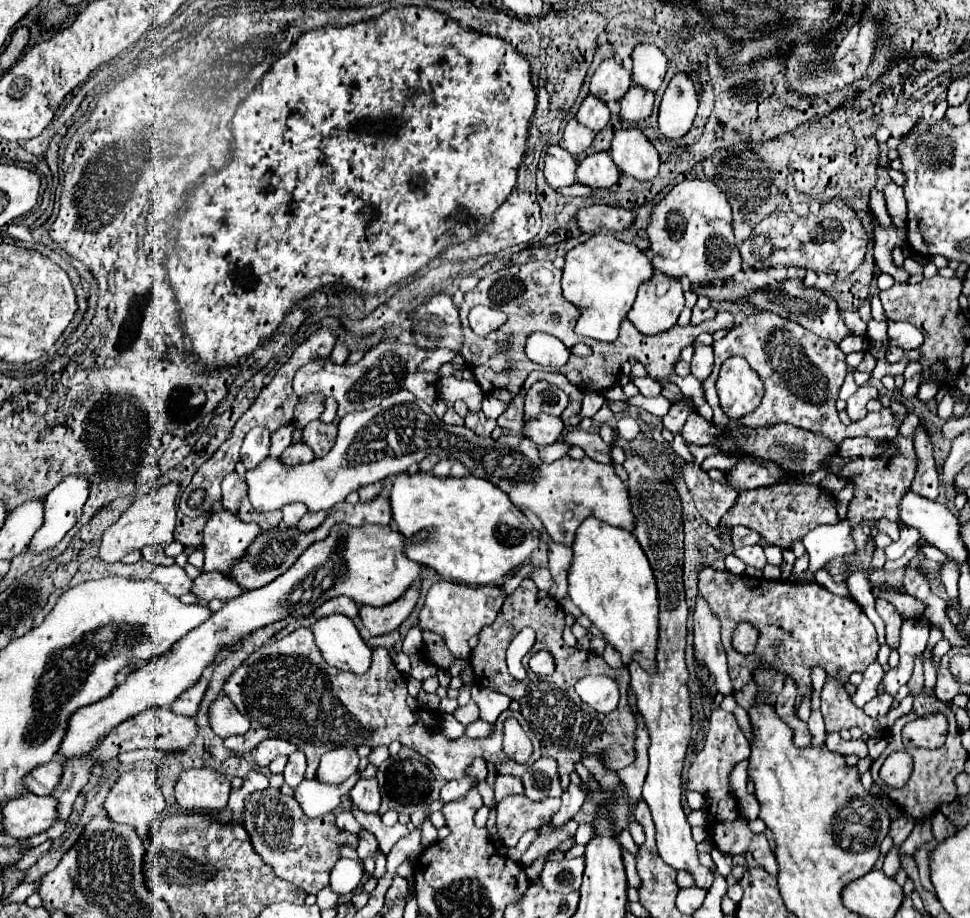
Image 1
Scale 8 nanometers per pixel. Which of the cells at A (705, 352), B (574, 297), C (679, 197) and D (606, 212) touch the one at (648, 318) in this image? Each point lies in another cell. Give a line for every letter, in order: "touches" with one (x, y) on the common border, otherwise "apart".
A: apart
B: touches (636, 294)
C: touches (667, 276)
D: apart

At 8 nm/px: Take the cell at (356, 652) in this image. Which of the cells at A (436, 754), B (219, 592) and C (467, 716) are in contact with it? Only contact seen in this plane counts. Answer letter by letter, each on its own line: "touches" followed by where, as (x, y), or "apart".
A: touches (336, 666)
B: apart
C: apart

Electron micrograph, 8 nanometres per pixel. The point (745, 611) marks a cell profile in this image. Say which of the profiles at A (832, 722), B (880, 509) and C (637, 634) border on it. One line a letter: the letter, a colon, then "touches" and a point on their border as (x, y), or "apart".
A: touches (836, 681)
B: apart
C: apart

